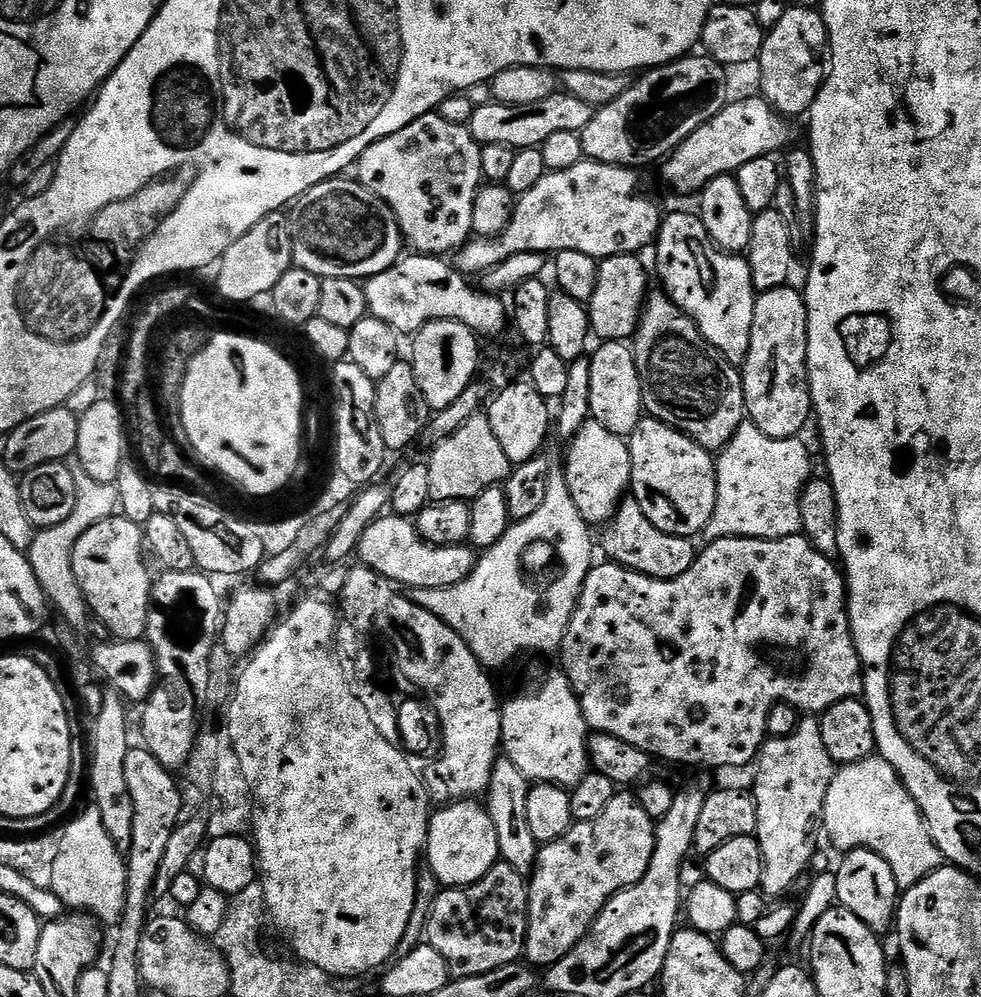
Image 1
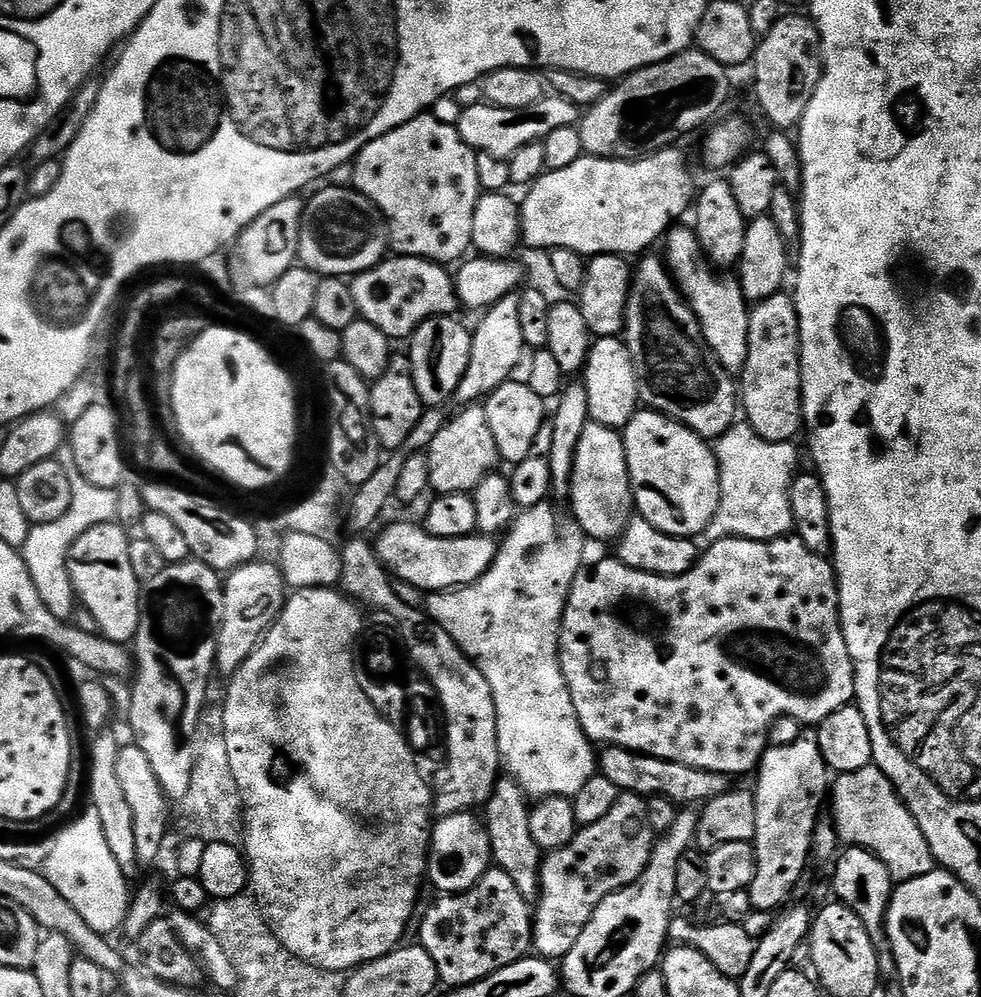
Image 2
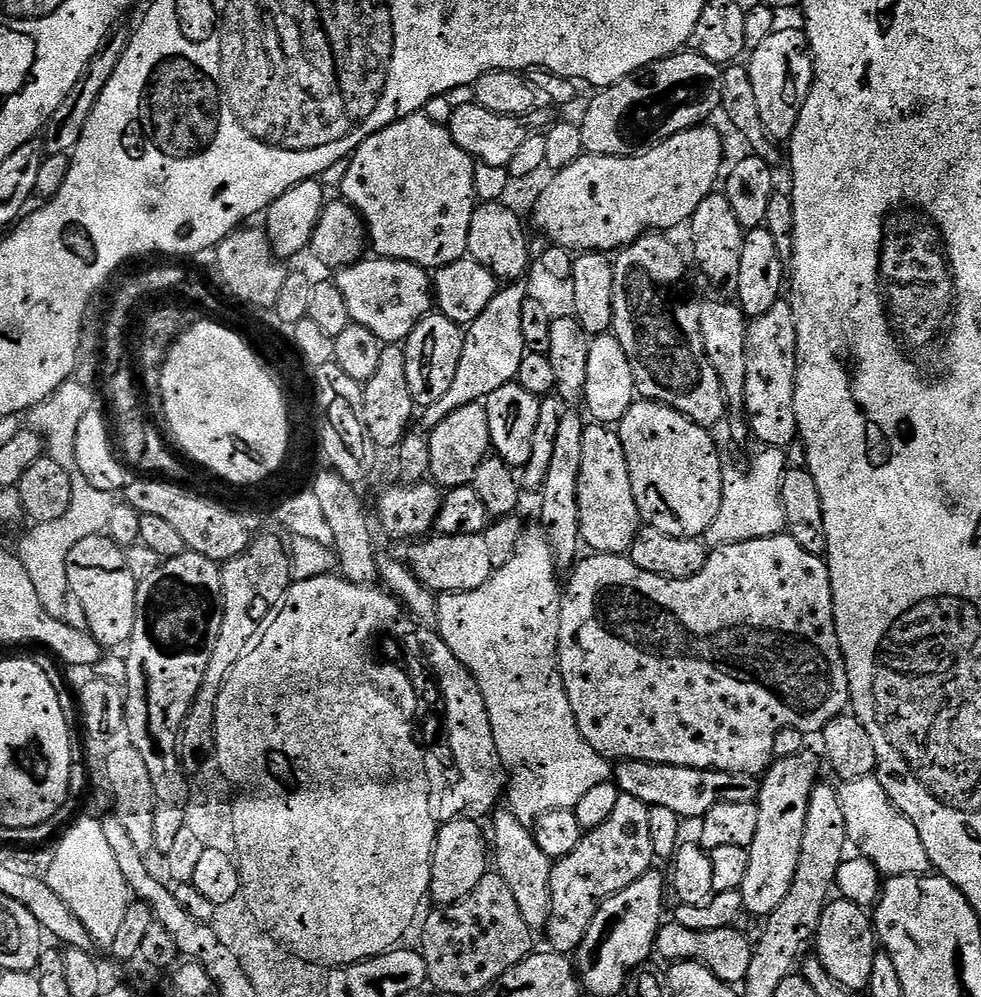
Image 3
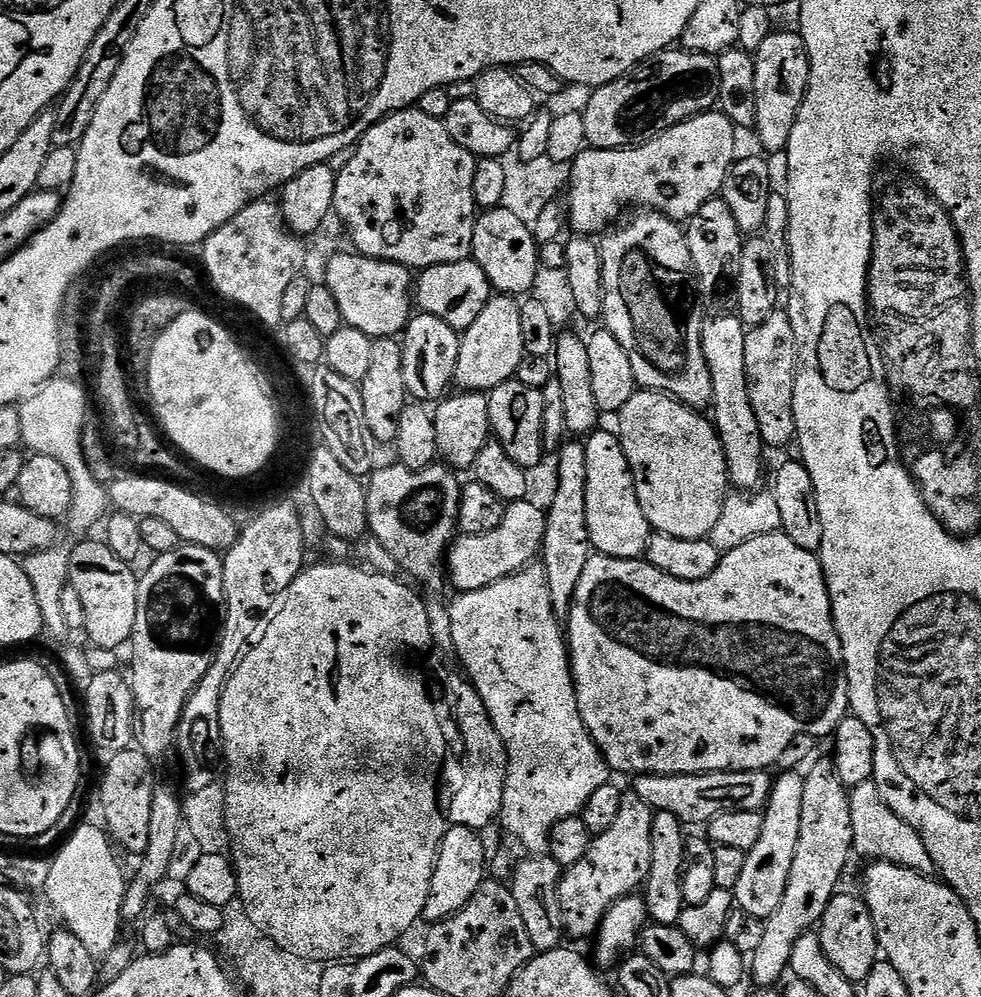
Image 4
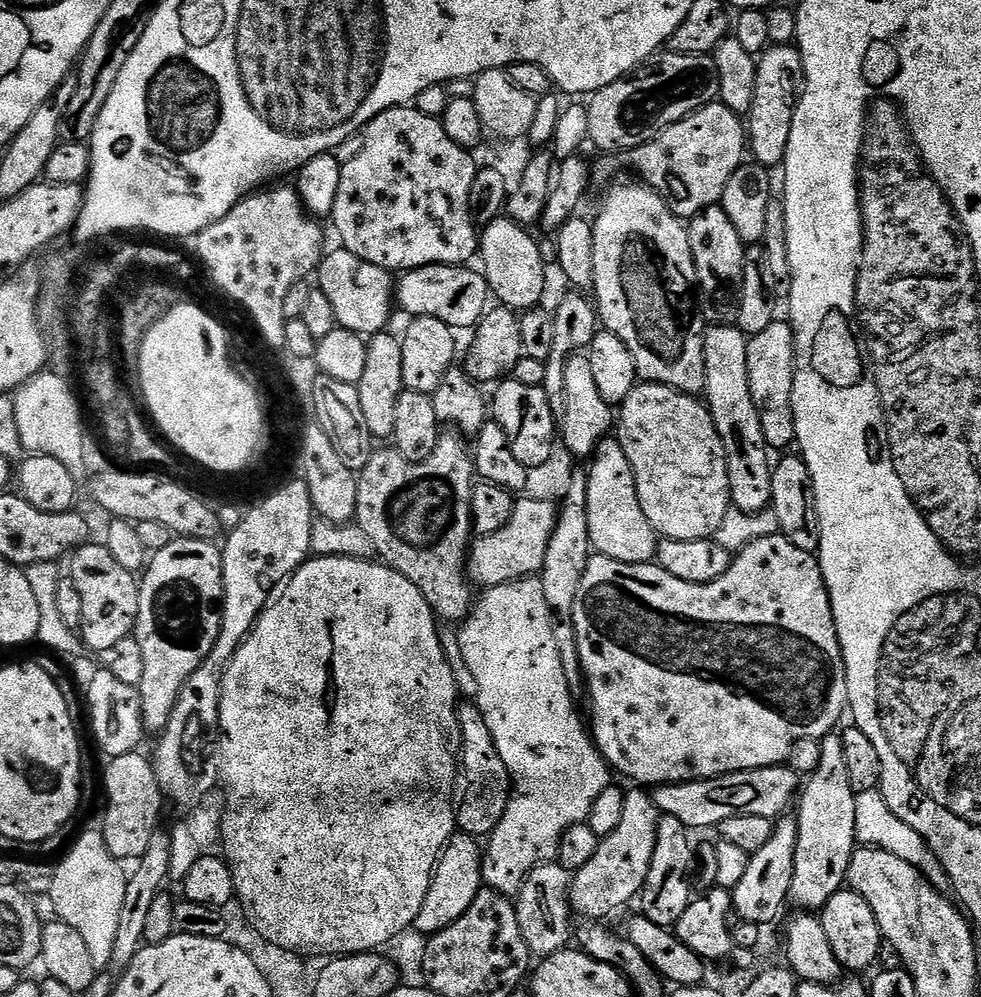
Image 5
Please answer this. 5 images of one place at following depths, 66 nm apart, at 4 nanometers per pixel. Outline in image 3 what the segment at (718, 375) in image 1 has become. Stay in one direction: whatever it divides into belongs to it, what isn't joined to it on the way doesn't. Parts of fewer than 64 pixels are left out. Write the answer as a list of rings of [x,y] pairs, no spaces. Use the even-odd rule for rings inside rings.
[[[645,234],[639,236],[627,248],[619,249],[614,260],[614,318],[611,331],[622,342],[626,358],[634,370],[636,391],[643,399],[656,400],[659,404],[670,406],[686,418],[706,429],[715,429],[715,424],[726,416],[726,401],[718,370],[708,357],[702,334],[702,304],[692,297],[688,285],[688,264],[680,253],[680,248],[664,234]]]

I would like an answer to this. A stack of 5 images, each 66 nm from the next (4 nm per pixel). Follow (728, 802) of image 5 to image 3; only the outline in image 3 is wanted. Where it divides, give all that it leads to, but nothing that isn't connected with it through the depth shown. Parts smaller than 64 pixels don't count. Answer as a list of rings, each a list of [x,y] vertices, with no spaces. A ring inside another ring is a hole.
[[[621,760],[614,768],[614,783],[620,787],[623,795],[638,798],[638,802],[654,806],[663,806],[674,810],[685,821],[699,821],[714,806],[722,802],[750,802],[756,804],[760,798],[761,781],[750,774],[733,772],[714,772],[706,768],[687,768],[669,764],[651,764],[641,760]]]

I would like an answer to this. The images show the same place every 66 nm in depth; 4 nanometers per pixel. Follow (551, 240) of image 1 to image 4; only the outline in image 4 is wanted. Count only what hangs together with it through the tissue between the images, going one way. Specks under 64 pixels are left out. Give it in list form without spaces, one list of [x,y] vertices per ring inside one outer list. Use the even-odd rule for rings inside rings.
[[[713,110],[698,114],[666,130],[658,138],[654,138],[649,144],[640,145],[639,148],[618,150],[602,150],[591,146],[585,148],[584,152],[578,154],[578,158],[571,163],[572,176],[566,185],[567,223],[570,228],[572,226],[573,233],[596,238],[605,230],[611,229],[625,215],[623,212],[627,204],[637,204],[635,207],[640,210],[661,212],[677,222],[691,220],[702,206],[706,206],[706,202],[717,199],[723,193],[728,172],[738,159],[736,135],[738,129],[730,122],[730,118],[726,118],[719,110]]]

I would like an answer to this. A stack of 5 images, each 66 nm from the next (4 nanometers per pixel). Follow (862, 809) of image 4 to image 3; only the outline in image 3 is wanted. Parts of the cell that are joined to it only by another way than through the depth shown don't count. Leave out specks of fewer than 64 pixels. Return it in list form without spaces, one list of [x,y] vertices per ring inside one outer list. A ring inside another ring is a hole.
[[[875,775],[841,783],[838,788],[842,802],[842,815],[846,818],[846,830],[851,847],[865,860],[869,860],[882,874],[924,874],[932,868],[930,854],[918,838],[918,830],[906,814],[902,814],[890,802],[882,782]]]

